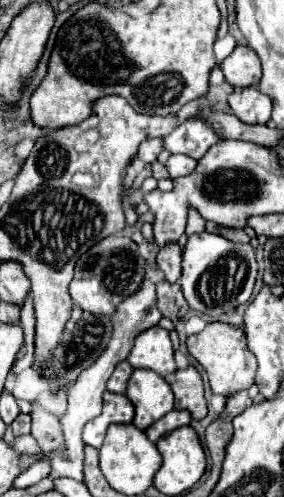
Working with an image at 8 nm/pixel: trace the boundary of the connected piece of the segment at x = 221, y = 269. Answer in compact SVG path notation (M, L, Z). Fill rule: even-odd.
M193 234L183 248L183 276L179 280L191 310L219 316L247 304L257 278L257 262L251 244L235 244L219 234Z

